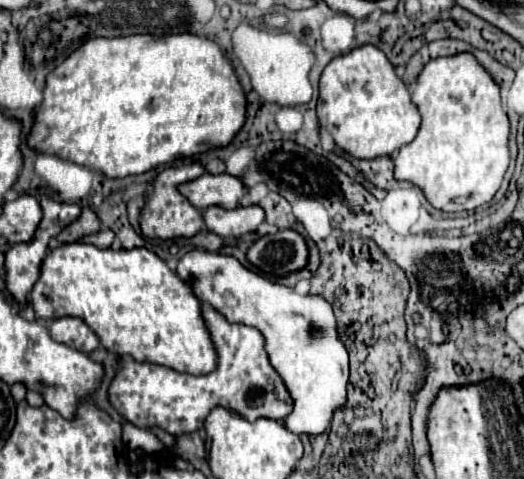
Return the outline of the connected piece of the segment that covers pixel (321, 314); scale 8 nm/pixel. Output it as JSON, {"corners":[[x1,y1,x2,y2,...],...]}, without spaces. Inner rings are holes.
{"corners":[[188,252,180,262,176,274,194,290,194,296,202,302,214,306,228,322,240,322,258,328,266,338,266,352,272,366,286,382,292,398,294,410,286,416,284,426,294,434,322,434,334,416,334,410,346,404,346,384,348,384,348,352,338,338,338,324,332,306,322,296,300,296,294,288,270,282,268,278,244,268,236,258,212,254,212,252]]}

